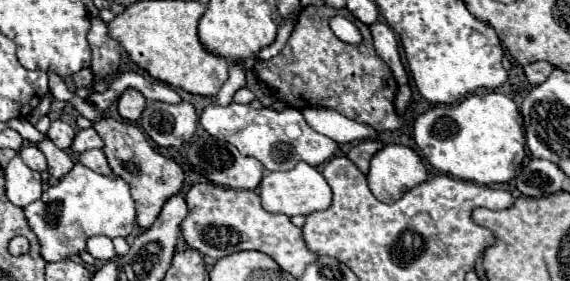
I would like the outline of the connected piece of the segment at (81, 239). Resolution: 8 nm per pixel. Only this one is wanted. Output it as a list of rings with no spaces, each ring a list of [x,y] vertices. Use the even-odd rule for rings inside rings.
[[[76,162],[76,166],[58,184],[50,186],[40,200],[26,206],[24,212],[40,242],[40,254],[46,262],[60,262],[70,256],[84,254],[86,240],[98,234],[108,238],[128,236],[136,220],[134,200],[128,184],[120,178],[96,174],[80,162]]]

